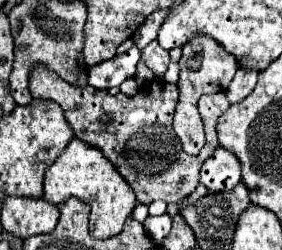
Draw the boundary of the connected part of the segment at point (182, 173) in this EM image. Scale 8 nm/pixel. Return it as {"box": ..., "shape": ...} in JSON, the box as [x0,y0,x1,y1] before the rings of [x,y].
{"box":[29,65,229,205],"shape":[[[37,65],[29,79],[29,89],[35,99],[57,101],[65,109],[65,117],[73,127],[75,137],[99,147],[103,155],[113,161],[117,171],[127,179],[137,195],[137,201],[145,205],[155,199],[177,203],[195,191],[199,185],[201,163],[213,153],[213,147],[219,145],[215,131],[217,119],[223,115],[223,111],[229,109],[225,93],[203,95],[199,99],[199,113],[203,115],[207,143],[199,155],[189,155],[183,151],[181,141],[171,127],[171,119],[179,101],[179,89],[177,85],[171,85],[163,79],[149,83],[135,95],[109,95],[109,91],[95,89],[91,85],[75,87],[47,67]]]}

